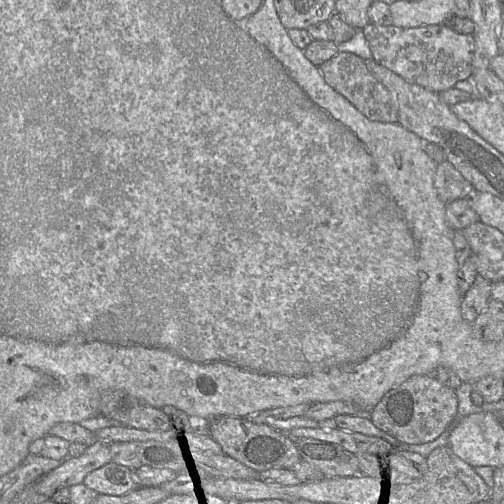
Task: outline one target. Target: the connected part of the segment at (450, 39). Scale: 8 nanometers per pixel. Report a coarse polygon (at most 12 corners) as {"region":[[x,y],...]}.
{"region":[[370,22],[372,59],[440,93],[471,79],[473,34]]}

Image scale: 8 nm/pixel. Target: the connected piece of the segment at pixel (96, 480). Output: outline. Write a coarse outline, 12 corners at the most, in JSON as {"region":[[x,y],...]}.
{"region":[[113,461],[83,483],[98,494],[119,496],[137,488],[132,470]]}

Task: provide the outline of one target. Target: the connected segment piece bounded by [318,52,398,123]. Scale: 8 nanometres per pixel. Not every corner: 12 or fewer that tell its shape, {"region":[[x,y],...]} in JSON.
{"region":[[338,52],[318,68],[369,120],[397,123],[394,96],[364,59]]}

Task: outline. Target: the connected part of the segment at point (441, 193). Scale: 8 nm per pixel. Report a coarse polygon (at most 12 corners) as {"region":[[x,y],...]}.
{"region":[[447,160],[437,164],[434,187],[446,204],[468,198],[472,184]]}

